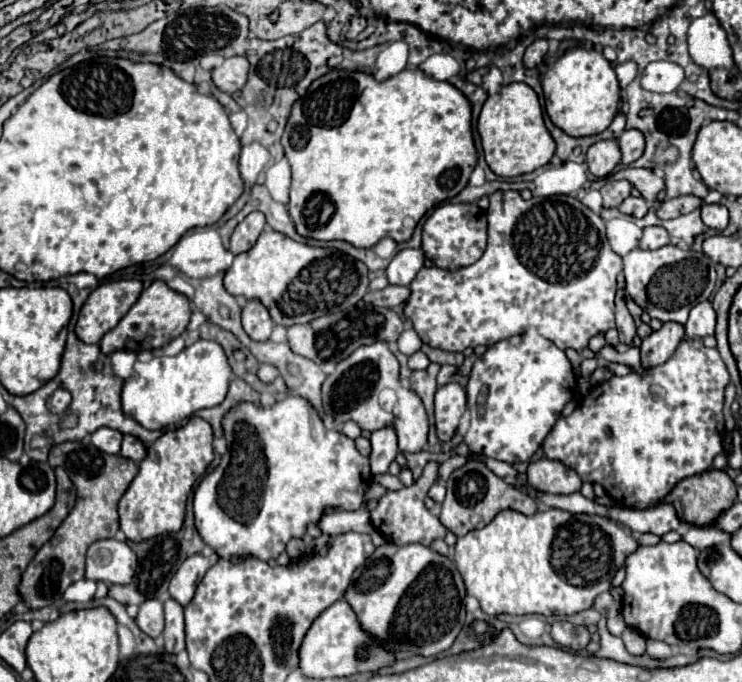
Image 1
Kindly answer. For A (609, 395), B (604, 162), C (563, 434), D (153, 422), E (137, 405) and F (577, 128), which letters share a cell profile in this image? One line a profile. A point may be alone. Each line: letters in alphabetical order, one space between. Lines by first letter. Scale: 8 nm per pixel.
A C
B
D E
F

